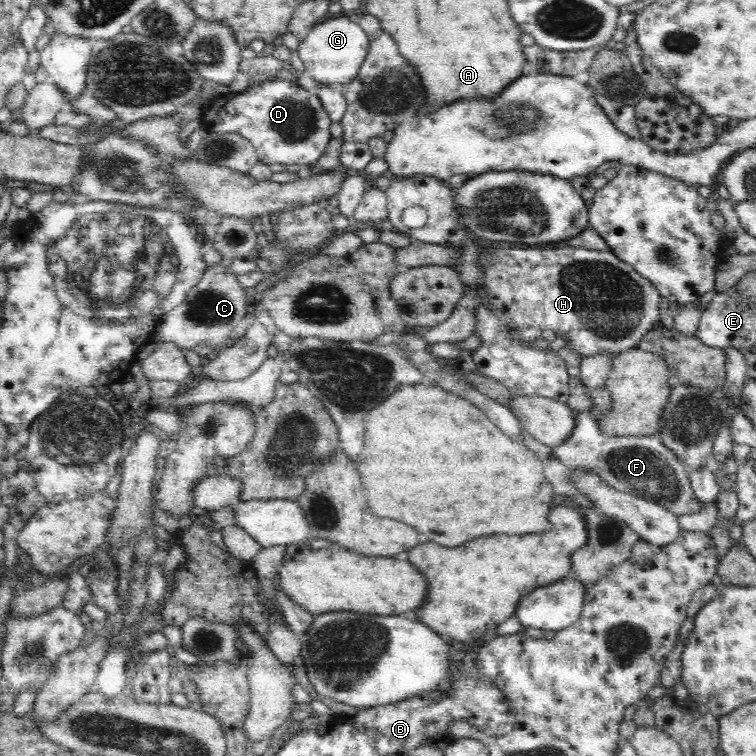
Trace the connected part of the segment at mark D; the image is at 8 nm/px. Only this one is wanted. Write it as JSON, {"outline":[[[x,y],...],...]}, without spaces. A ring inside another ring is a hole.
{"outline":[[[268,78],[260,85],[248,86],[241,92],[232,92],[208,99],[202,106],[203,113],[199,118],[208,133],[221,132],[224,134],[237,132],[242,138],[248,140],[254,149],[259,162],[264,164],[299,164],[317,167],[318,160],[326,151],[332,140],[330,134],[329,114],[324,110],[317,93],[314,90],[307,90],[298,85],[297,81],[289,79]]]}

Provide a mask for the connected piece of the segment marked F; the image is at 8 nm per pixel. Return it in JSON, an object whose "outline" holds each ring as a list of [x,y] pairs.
{"outline":[[[578,411],[576,426],[559,445],[553,446],[552,452],[566,466],[582,467],[594,471],[608,486],[634,496],[657,502],[668,511],[680,516],[684,513],[695,513],[706,502],[699,502],[691,487],[689,470],[686,464],[664,446],[658,434],[634,436],[608,436],[590,411]]]}

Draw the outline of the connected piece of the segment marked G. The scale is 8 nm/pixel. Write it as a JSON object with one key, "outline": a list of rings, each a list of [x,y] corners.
{"outline":[[[348,15],[329,16],[325,22],[314,25],[300,37],[297,50],[305,66],[304,73],[321,84],[341,87],[358,74],[371,39],[372,36],[366,34],[358,23],[350,21]]]}

